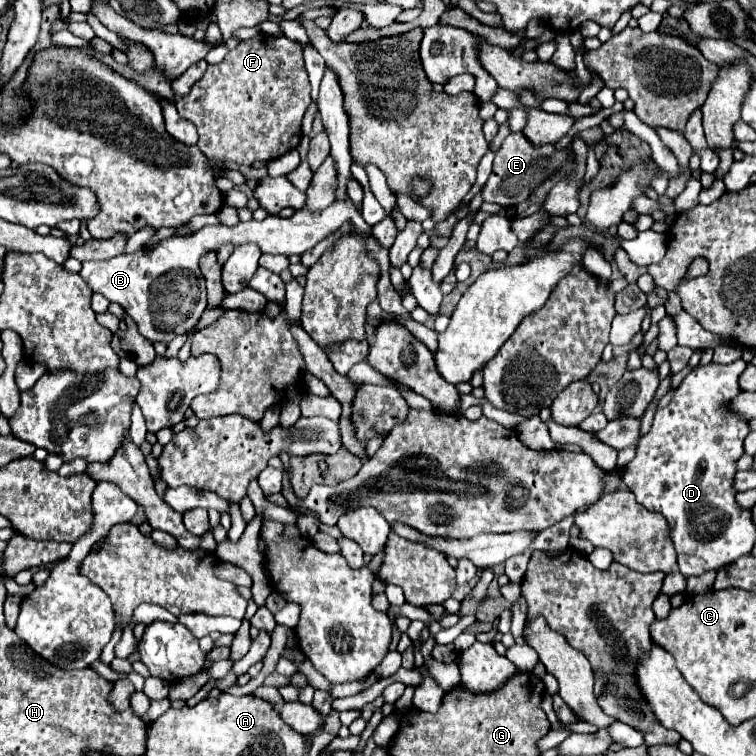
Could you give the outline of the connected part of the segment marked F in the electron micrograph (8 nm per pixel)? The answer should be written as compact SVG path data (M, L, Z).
M257 33L255 37L241 41L231 49L225 59L213 67L207 67L205 75L193 85L187 97L175 101L179 115L191 121L199 131L199 149L225 163L253 165L255 161L271 161L283 153L295 149L301 141L301 119L311 103L309 79L303 65L303 47L287 37L271 37Z

